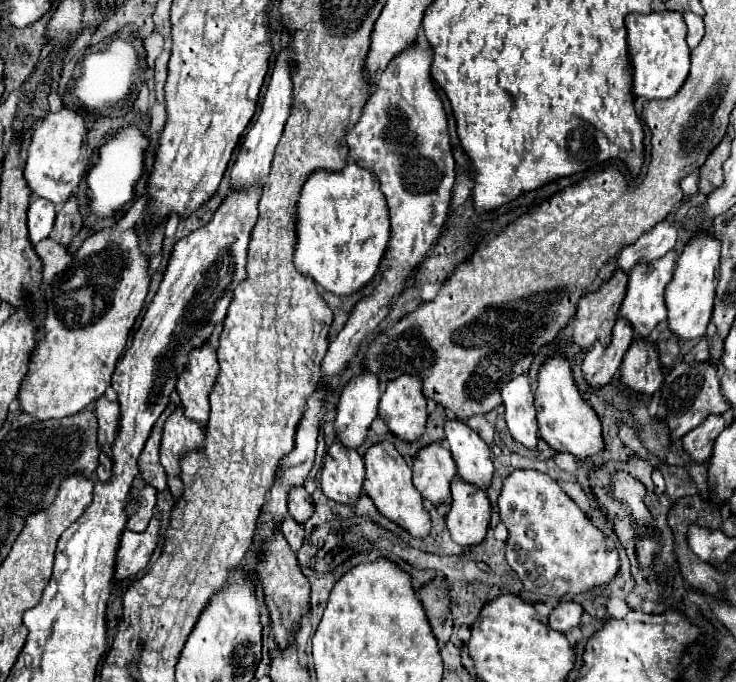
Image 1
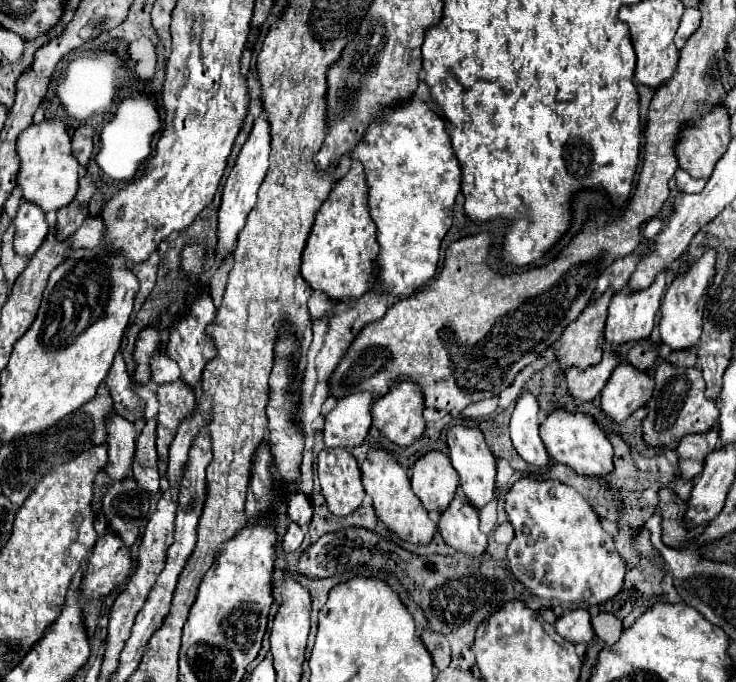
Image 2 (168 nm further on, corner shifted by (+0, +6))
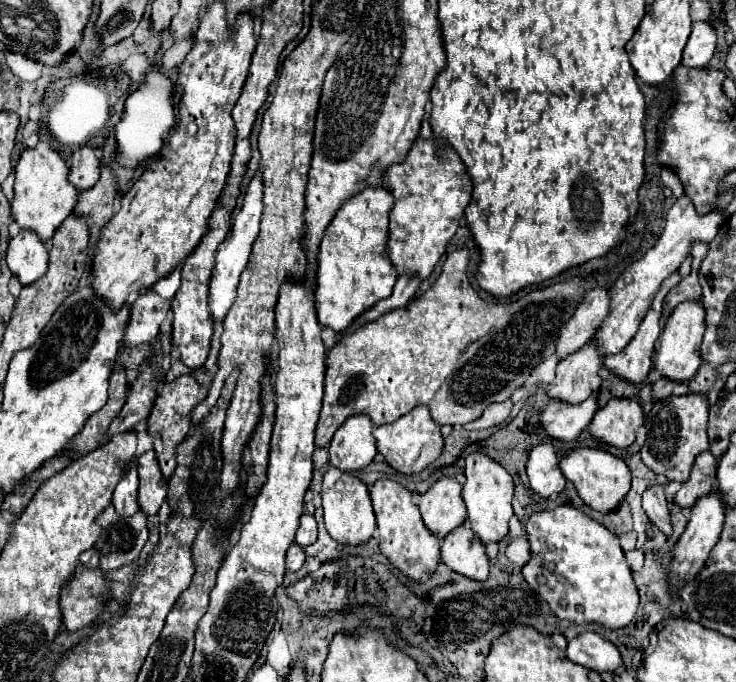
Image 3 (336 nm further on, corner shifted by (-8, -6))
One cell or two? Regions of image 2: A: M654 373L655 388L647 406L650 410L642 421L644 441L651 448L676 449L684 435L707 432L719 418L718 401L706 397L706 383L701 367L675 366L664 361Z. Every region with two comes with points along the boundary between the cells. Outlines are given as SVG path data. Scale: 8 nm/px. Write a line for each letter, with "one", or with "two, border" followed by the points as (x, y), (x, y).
A: one

